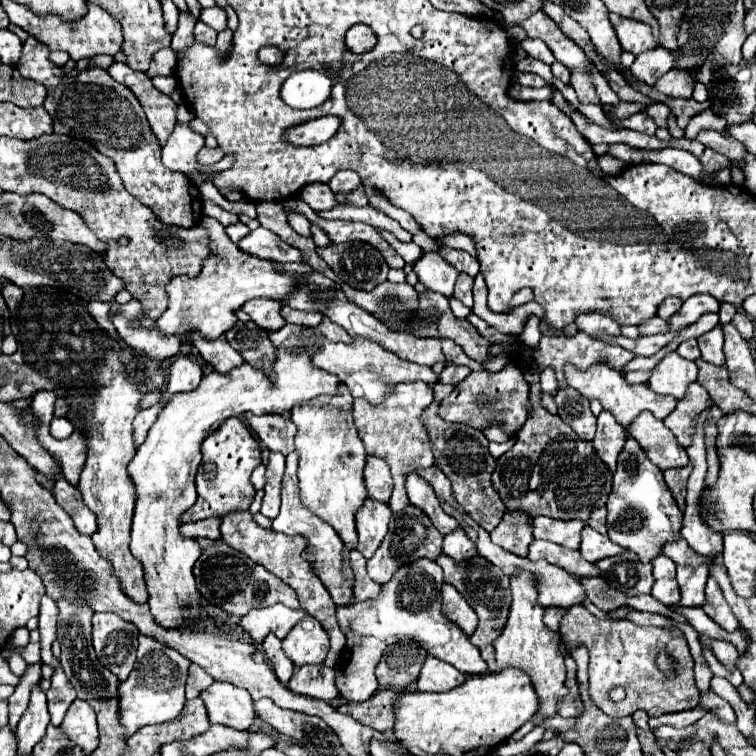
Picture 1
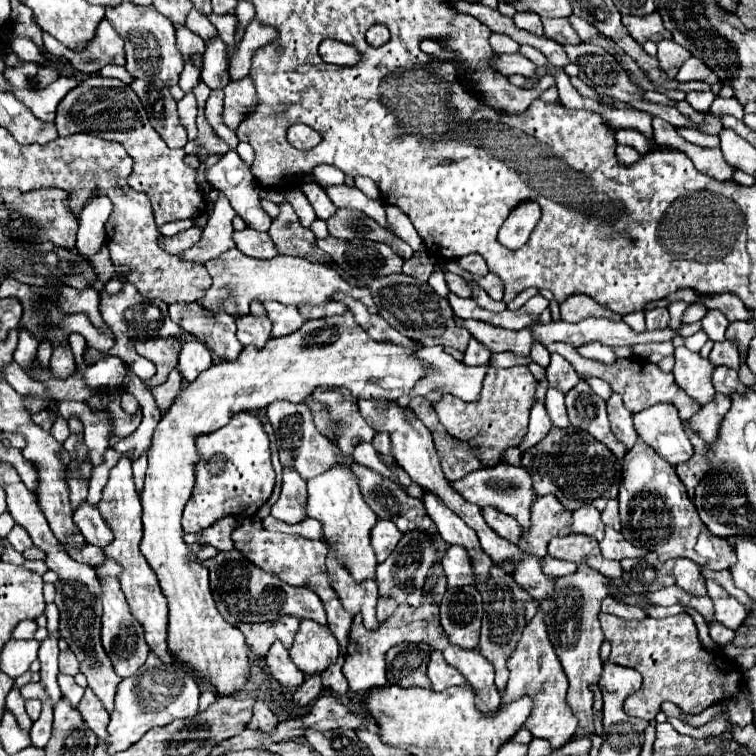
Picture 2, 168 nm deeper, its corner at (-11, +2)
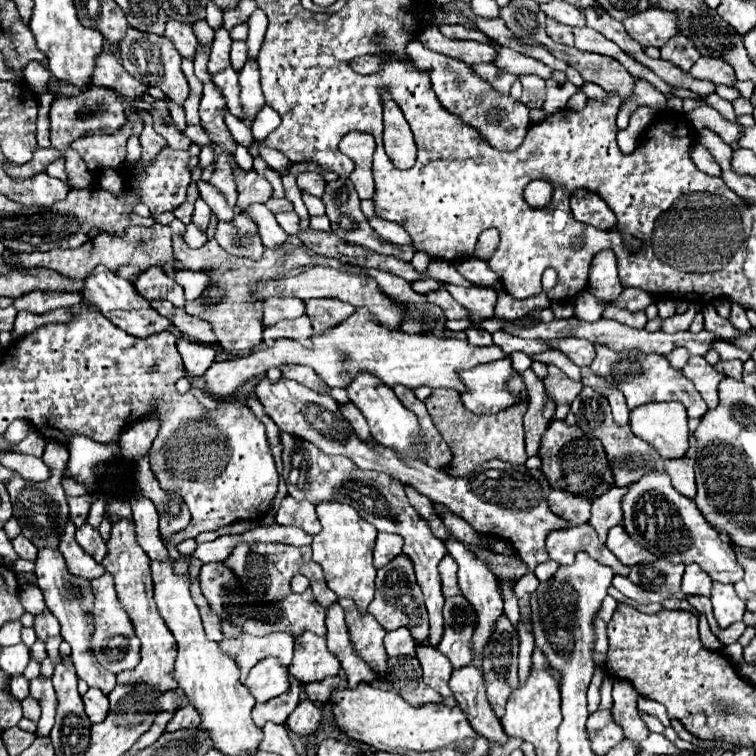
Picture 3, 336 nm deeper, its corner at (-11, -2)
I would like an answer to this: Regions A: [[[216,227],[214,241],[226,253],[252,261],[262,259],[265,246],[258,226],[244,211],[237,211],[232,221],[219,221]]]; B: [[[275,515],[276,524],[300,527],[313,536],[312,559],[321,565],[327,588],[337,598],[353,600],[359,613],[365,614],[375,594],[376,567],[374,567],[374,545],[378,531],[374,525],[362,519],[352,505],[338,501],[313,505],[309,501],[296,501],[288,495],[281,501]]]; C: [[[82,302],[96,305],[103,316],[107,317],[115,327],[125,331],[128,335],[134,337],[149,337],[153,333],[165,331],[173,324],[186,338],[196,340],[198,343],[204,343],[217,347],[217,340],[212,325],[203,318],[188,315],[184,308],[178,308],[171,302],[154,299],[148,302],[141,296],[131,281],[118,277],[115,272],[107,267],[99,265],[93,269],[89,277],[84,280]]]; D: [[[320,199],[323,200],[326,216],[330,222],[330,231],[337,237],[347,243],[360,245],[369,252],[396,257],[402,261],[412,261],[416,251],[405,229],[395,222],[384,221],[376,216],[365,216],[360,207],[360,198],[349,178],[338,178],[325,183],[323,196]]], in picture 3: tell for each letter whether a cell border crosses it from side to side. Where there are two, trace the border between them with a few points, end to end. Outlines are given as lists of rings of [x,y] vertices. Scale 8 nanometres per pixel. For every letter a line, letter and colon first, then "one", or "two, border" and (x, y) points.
A: one
B: two, border (316, 506), (315, 512), (321, 529), (313, 536)
C: two, border (150, 302), (149, 304), (153, 308), (172, 323)
D: two, border (367, 217), (366, 220), (370, 226), (384, 240), (395, 244), (411, 245)

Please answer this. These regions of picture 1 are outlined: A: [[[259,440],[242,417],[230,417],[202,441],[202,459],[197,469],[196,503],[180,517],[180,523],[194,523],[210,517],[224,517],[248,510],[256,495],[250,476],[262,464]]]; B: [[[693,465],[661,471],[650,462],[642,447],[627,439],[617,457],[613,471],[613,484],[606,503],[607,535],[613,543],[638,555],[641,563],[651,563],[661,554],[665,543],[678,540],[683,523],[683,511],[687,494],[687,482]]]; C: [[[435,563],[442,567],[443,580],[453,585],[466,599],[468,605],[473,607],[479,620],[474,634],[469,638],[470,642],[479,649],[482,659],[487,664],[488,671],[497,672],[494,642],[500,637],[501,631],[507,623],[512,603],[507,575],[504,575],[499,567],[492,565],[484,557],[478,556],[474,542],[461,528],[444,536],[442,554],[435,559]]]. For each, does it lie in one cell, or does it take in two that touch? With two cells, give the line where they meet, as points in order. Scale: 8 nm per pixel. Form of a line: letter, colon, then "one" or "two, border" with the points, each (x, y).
A: one
B: two, border (663, 472), (662, 476), (665, 484), (673, 496), (677, 507), (682, 512)
C: two, border (442, 554), (449, 556), (459, 563), (476, 554)

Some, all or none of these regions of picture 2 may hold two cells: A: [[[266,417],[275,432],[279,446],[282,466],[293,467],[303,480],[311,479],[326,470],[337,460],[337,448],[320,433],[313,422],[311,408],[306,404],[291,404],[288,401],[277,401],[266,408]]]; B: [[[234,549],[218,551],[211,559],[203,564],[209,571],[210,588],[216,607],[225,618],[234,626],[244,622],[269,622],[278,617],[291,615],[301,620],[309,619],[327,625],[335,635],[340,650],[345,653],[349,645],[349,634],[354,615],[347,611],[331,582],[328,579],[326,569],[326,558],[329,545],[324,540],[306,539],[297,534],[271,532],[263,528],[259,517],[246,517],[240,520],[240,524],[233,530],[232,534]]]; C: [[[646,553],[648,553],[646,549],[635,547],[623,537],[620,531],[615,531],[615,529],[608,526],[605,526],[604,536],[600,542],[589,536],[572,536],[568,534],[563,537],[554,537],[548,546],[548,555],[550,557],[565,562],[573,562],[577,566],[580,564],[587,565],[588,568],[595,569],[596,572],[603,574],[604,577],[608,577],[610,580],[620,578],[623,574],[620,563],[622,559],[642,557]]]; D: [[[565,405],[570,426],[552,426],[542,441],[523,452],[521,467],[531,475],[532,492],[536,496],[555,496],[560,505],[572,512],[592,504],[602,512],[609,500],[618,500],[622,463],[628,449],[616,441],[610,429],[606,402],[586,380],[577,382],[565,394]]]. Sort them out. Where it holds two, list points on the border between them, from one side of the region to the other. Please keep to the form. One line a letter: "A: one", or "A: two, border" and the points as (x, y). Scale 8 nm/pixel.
A: one
B: two, border (234, 548), (253, 563), (288, 583), (310, 588), (322, 602), (326, 623)
C: two, border (598, 542), (600, 553), (604, 558), (620, 561)
D: two, border (570, 426), (583, 428), (602, 442), (618, 458), (622, 459)

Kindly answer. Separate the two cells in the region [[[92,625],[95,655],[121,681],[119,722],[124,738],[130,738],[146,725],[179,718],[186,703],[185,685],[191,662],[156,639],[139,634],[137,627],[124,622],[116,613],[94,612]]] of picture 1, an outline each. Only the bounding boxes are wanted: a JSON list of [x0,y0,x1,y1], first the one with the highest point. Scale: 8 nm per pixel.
[[92,612,137,682],[118,634,191,738]]

